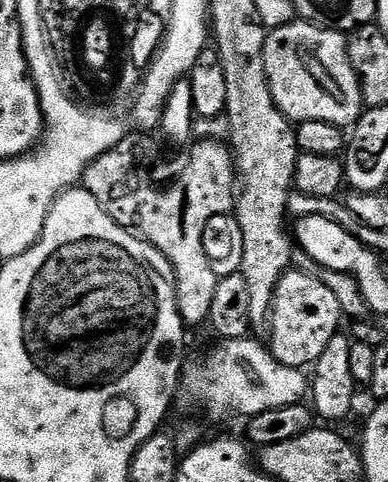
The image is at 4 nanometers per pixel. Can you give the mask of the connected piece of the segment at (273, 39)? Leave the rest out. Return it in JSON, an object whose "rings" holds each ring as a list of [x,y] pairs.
{"rings":[[[293,21],[271,28],[264,46],[264,60],[270,93],[274,97],[276,107],[293,124],[326,121],[335,127],[348,129],[364,114],[364,88],[360,86],[360,77],[348,56],[348,35],[345,32],[334,31],[331,27],[320,27],[317,23],[307,21]]]}

